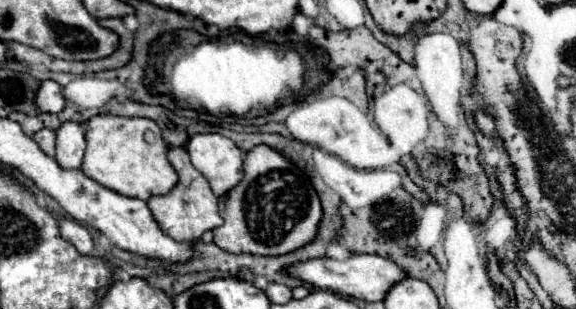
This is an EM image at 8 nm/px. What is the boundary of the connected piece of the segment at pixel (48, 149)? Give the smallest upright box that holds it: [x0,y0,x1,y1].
[33,128,55,156]

